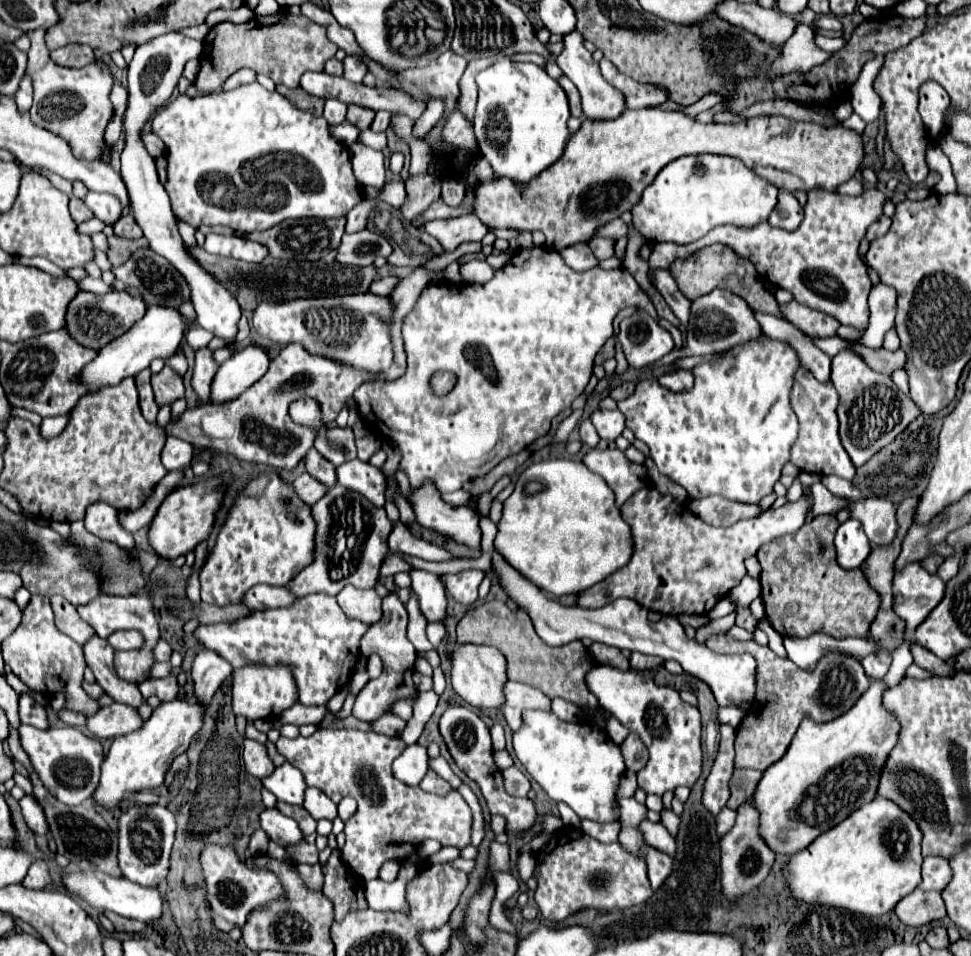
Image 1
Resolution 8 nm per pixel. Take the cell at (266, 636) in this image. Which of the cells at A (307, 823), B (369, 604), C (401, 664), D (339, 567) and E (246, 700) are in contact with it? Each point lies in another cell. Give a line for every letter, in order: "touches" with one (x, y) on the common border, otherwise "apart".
A: apart
B: touches (346, 614)
C: touches (359, 642)
D: touches (318, 592)
E: touches (273, 665)

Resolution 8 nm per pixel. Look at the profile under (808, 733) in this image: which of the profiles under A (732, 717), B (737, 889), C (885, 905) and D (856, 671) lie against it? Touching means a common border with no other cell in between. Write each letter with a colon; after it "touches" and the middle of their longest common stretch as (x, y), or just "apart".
A: apart
B: touches (758, 829)
C: touches (833, 826)
D: touches (817, 722)

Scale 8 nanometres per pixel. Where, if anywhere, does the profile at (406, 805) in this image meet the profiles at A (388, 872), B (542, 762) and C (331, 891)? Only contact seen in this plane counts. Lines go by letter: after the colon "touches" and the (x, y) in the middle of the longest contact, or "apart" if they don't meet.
A: touches (385, 862)
B: apart
C: touches (351, 869)

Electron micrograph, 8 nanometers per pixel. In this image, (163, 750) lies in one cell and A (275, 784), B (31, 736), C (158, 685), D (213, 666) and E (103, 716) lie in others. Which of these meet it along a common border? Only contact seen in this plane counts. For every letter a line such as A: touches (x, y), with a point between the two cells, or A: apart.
A: apart
B: touches (99, 775)
C: touches (169, 700)
D: touches (197, 700)
E: touches (130, 732)

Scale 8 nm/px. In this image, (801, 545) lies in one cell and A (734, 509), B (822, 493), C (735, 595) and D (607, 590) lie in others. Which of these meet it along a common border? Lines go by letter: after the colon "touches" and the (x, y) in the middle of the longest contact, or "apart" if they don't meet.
A: apart
B: touches (824, 514)
C: touches (759, 586)
D: touches (779, 536)

